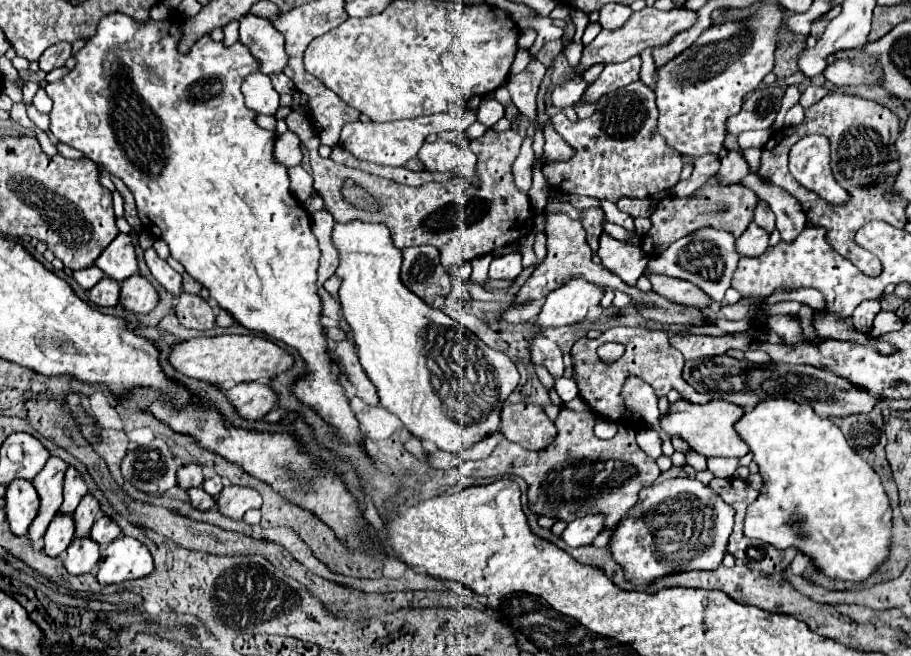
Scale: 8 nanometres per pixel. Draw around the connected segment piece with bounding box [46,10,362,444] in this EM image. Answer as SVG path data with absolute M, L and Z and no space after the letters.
M174 10L174 14L170 14L168 20L156 22L152 18L148 18L146 22L136 22L134 18L128 18L126 14L120 12L112 12L104 18L100 18L98 22L98 30L92 38L86 40L86 46L74 54L76 66L58 82L48 84L46 86L46 94L54 100L54 108L50 112L50 132L64 144L84 152L86 158L94 160L96 164L102 164L110 174L114 174L116 178L120 178L128 190L134 194L136 200L136 208L138 208L138 218L142 220L144 228L154 234L156 238L162 238L168 248L172 258L176 258L188 274L192 274L192 278L196 278L204 288L208 288L210 296L218 302L220 308L228 310L244 328L254 330L254 332L264 332L274 340L280 340L292 348L296 348L300 352L300 356L304 358L306 366L308 366L308 374L306 378L298 380L292 386L292 392L296 394L298 400L302 400L304 404L312 406L328 424L332 424L338 434L350 442L350 444L362 444L362 432L360 432L360 424L356 420L356 414L350 408L348 396L344 394L342 384L338 382L338 376L330 370L330 358L328 358L328 348L326 342L322 338L322 324L320 324L320 312L322 312L322 302L316 290L316 278L318 278L318 258L320 258L320 250L318 250L318 242L310 230L310 216L308 212L298 204L298 200L290 194L290 176L288 176L288 166L276 162L274 158L274 142L276 142L276 134L262 130L256 124L256 112L246 108L244 104L244 96L240 92L240 86L244 82L244 78L248 74L260 72L260 62L256 62L256 58L252 58L252 52L248 50L248 46L244 46L240 40L232 46L226 46L224 42L216 42L210 36L202 36L198 38L198 42L192 44L192 48L188 52L180 52L178 44L182 38L182 22L184 16Z

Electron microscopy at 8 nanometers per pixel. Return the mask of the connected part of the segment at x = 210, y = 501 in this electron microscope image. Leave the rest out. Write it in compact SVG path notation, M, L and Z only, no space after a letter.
M192 488L192 490L188 492L188 496L190 496L192 506L196 506L196 508L200 508L200 510L208 510L208 508L214 508L214 506L216 506L214 498L212 498L210 494L206 494L202 488Z

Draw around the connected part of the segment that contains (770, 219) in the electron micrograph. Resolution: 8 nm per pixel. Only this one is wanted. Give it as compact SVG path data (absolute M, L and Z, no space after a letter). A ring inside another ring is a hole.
M758 200L756 210L754 210L754 222L756 222L758 226L762 226L764 230L772 232L772 230L774 230L774 224L776 224L774 220L776 220L776 218L774 218L774 214L772 214L772 210L770 210L768 202Z

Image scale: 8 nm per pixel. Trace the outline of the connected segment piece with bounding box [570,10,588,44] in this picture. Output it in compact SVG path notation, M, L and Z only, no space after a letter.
M572 10L572 12L570 12L570 16L572 16L574 24L576 24L574 42L576 42L576 44L580 44L580 42L582 42L582 34L584 34L584 28L588 26L588 16L586 16L584 12L580 12L580 10Z

